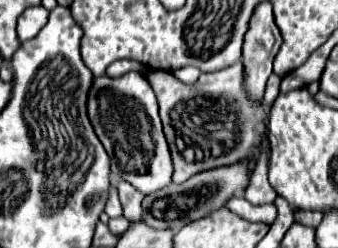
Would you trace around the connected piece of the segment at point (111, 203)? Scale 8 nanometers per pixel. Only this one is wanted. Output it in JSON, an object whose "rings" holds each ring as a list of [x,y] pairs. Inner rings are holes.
{"rings":[[[112,185],[112,189],[110,189],[110,197],[108,197],[108,203],[106,203],[106,213],[108,215],[122,215],[122,205],[118,201],[116,185]]]}

